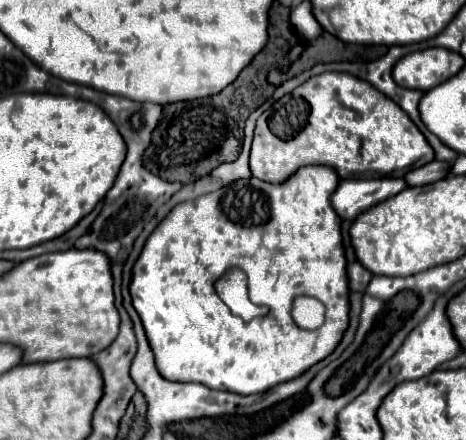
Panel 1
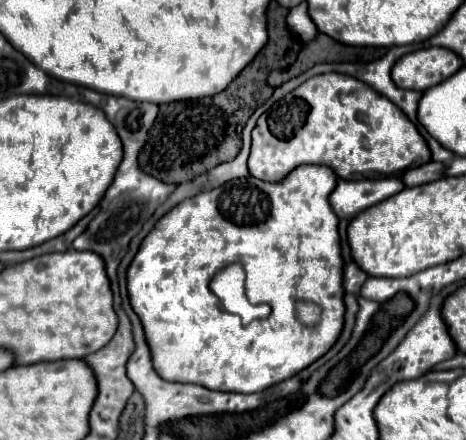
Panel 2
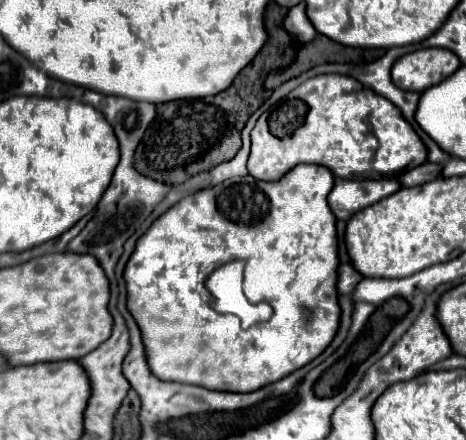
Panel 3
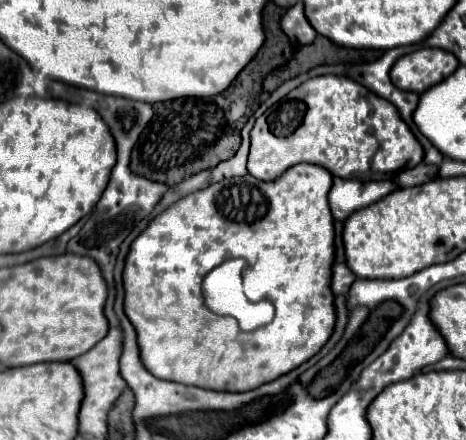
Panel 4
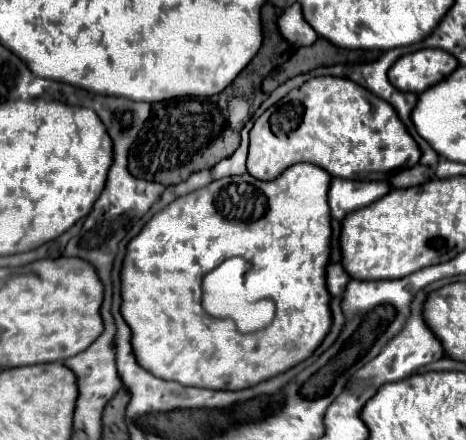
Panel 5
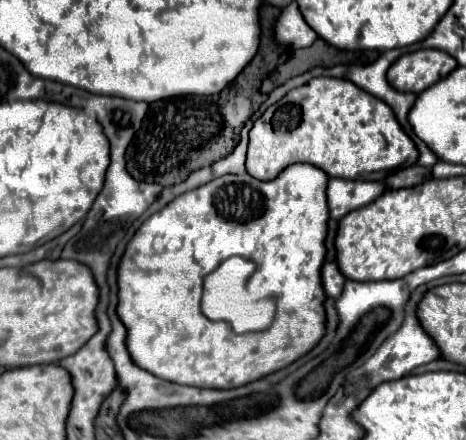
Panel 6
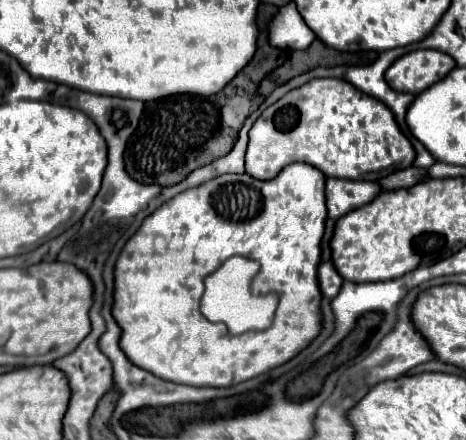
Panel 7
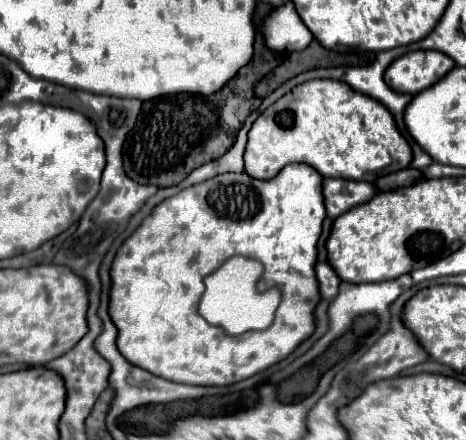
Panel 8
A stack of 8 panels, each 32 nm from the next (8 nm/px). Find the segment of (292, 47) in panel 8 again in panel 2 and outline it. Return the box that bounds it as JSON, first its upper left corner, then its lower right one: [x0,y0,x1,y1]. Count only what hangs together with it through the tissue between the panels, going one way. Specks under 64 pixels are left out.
[286,2,318,42]

